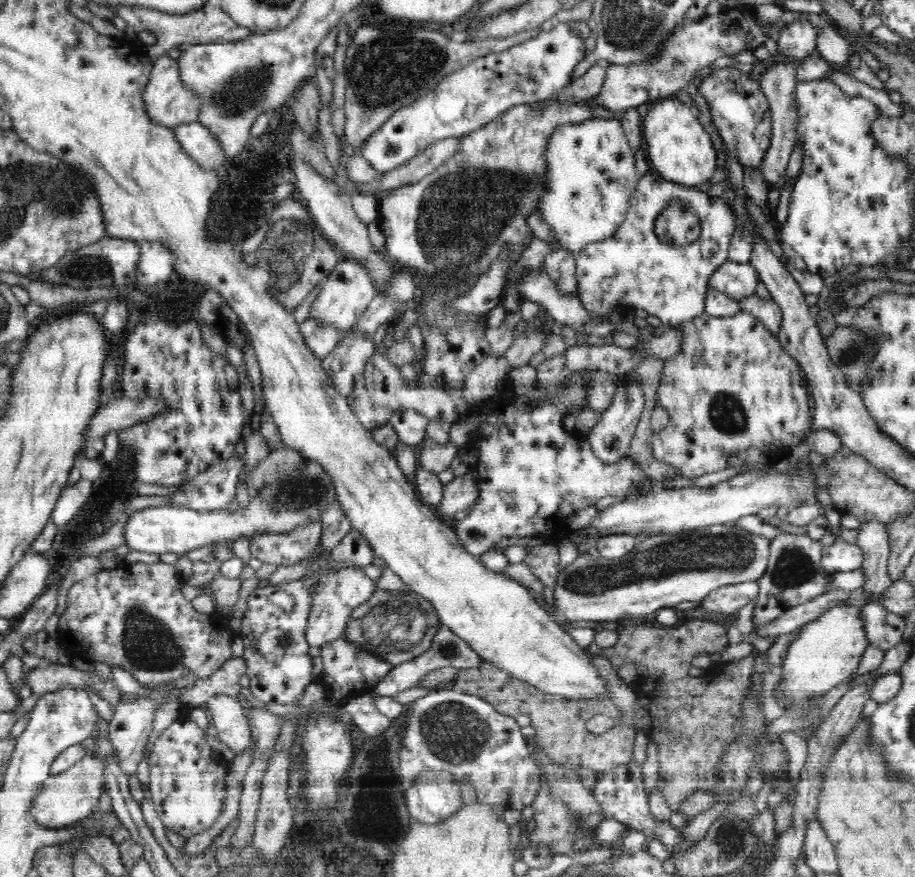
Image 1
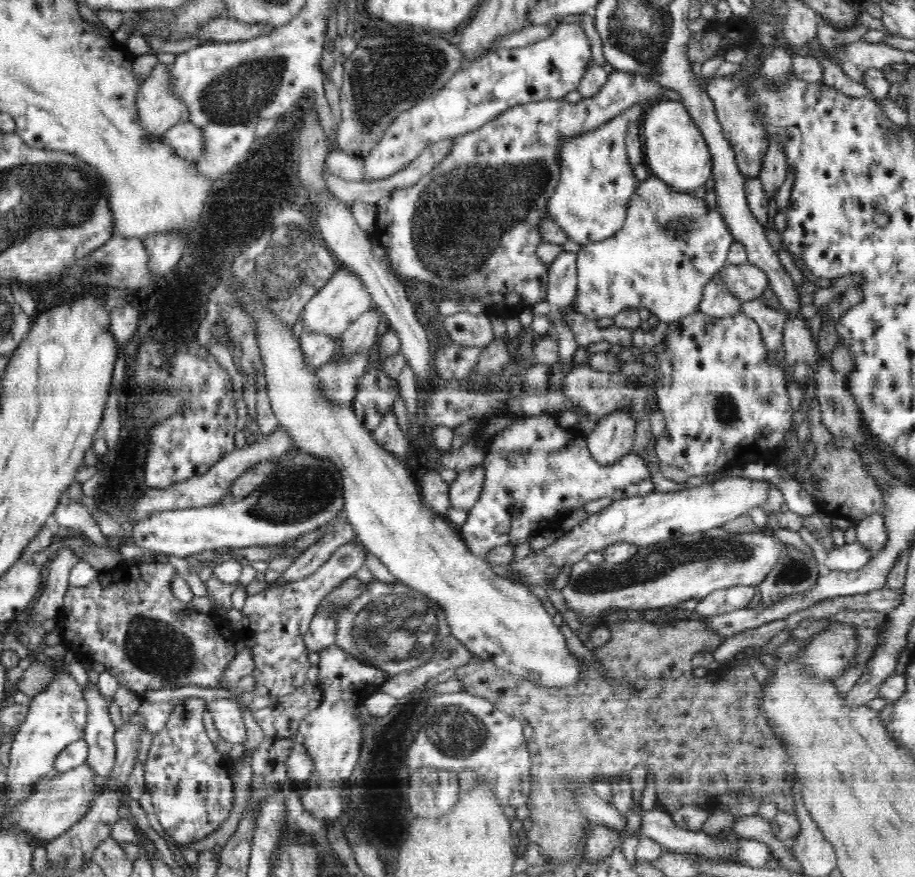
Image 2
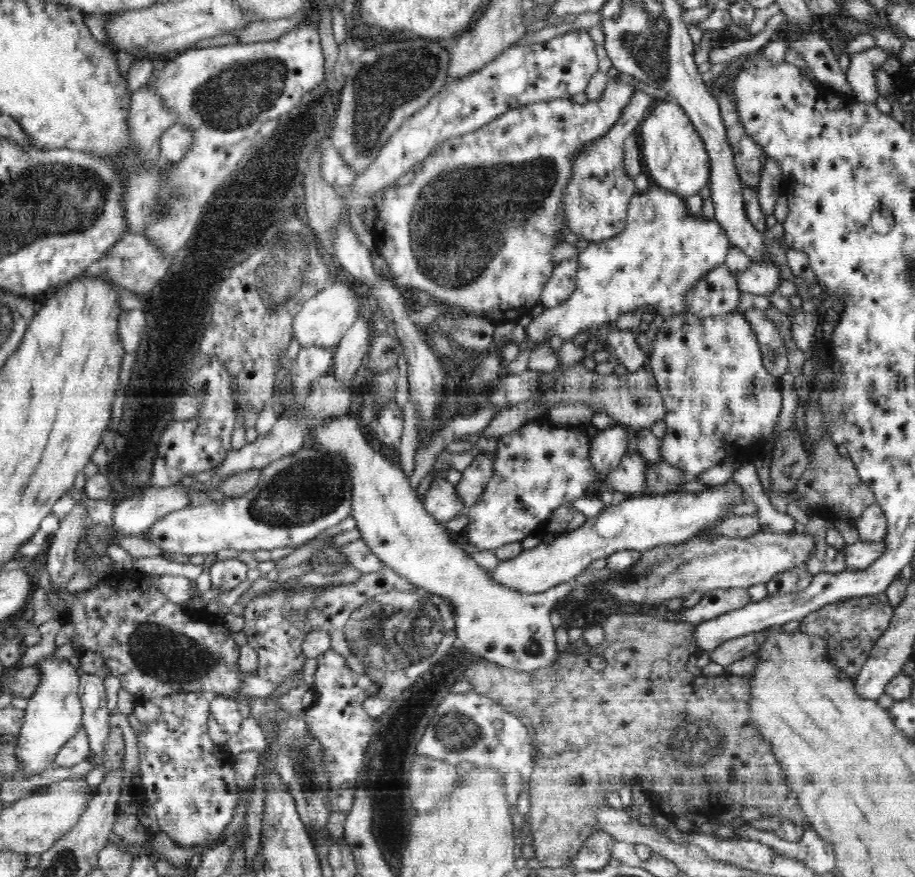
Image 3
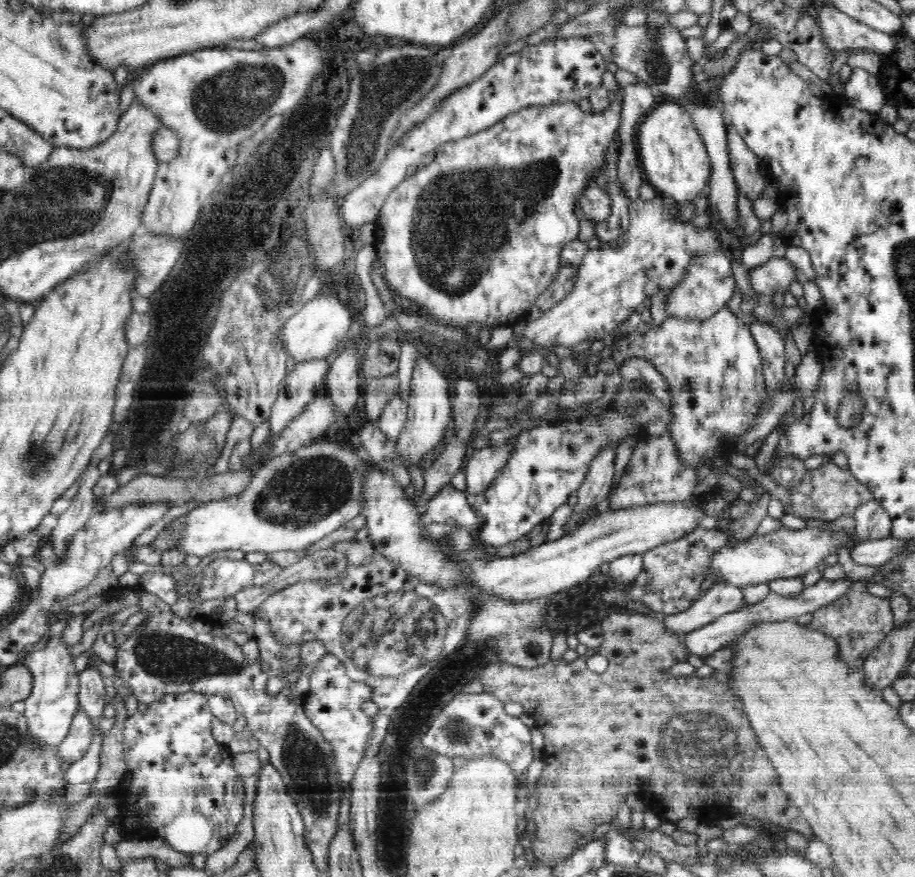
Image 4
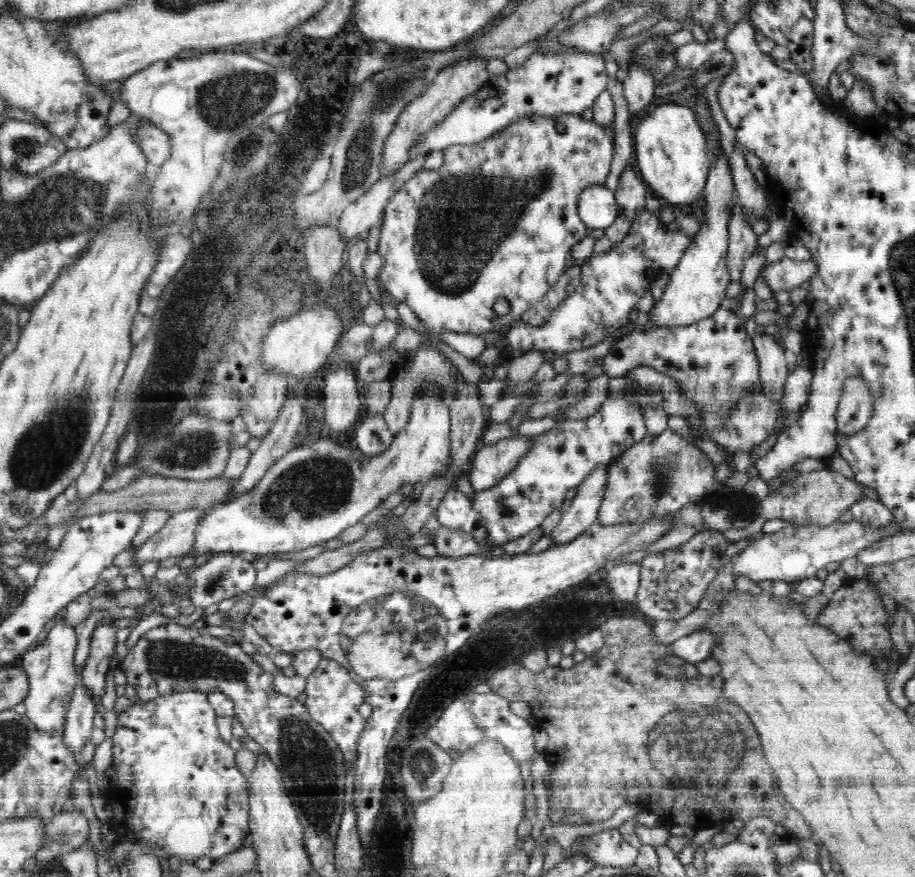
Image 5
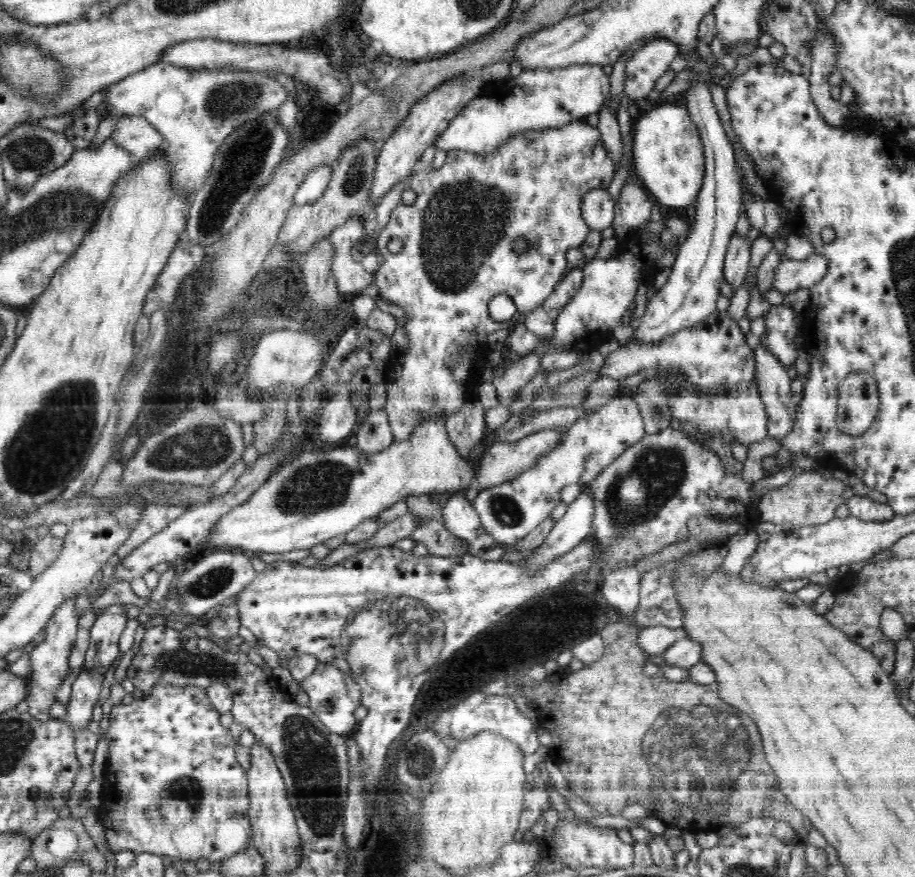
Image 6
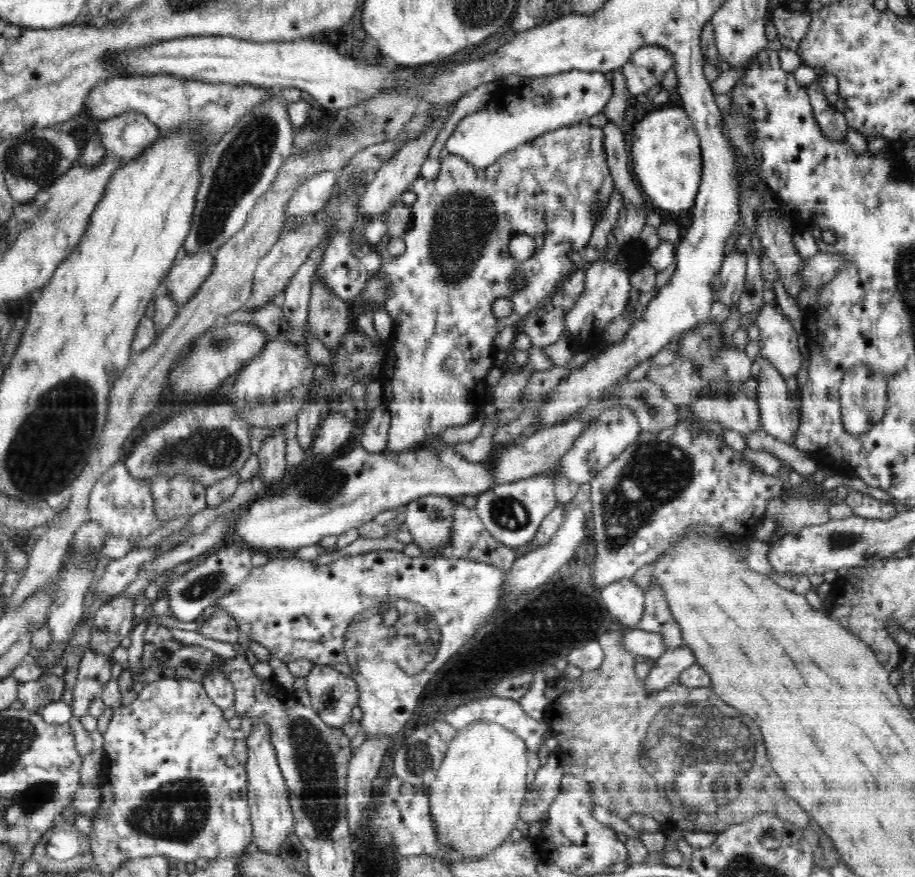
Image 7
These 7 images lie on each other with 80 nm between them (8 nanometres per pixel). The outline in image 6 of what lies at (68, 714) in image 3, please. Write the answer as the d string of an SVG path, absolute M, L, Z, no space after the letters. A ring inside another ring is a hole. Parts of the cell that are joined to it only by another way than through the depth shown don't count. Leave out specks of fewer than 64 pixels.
M76 597L68 598L66 602L62 602L58 606L52 618L47 622L45 639L36 646L29 648L32 673L28 677L30 696L25 701L28 703L27 712L29 715L38 719L40 722L54 720L54 717L50 717L50 709L57 702L56 690L62 686L62 682L70 674L68 658L70 658L70 652L72 652L72 648L76 644L76 631L78 630L79 618L74 608Z

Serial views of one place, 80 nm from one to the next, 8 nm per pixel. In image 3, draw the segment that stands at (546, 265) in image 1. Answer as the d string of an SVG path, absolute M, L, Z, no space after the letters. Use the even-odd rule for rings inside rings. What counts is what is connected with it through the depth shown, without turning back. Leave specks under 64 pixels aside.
M576 257L555 264L551 277L540 294L538 305L541 304L544 308L550 309L564 304L576 288L575 278L578 266Z

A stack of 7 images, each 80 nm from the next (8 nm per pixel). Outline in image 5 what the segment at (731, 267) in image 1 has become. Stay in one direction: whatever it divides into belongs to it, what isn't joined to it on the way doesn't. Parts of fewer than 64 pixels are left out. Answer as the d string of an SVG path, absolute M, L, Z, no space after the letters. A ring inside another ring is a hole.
M788 257L766 265L760 272L759 278L774 292L791 291L804 284L816 274L816 263L810 260L802 262Z

